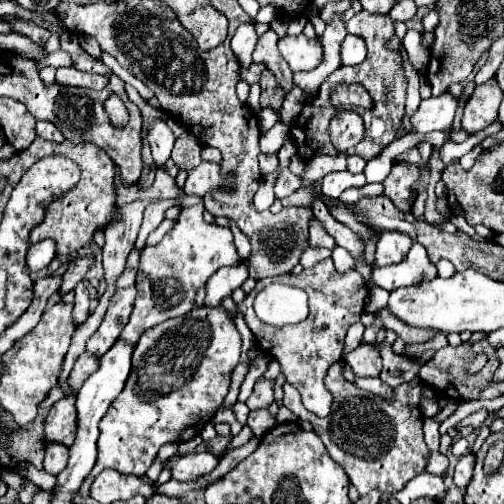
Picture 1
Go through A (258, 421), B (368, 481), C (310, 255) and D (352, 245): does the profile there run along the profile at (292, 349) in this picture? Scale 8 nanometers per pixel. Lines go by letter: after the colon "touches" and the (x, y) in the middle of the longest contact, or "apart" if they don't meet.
A: apart
B: touches (325, 375)
C: touches (317, 263)
D: touches (361, 275)

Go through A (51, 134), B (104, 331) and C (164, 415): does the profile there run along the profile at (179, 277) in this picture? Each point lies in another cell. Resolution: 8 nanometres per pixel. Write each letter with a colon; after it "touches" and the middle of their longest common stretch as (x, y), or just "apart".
A: apart
B: touches (131, 311)
C: touches (163, 321)

